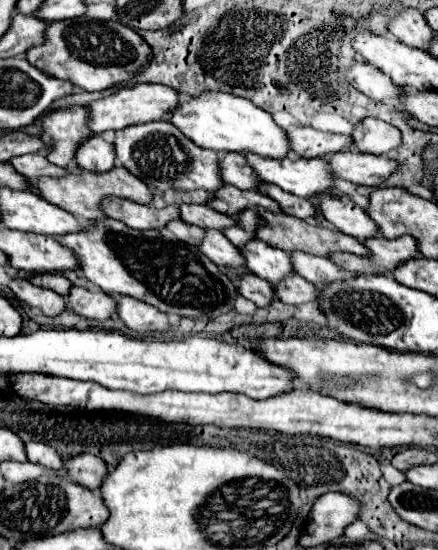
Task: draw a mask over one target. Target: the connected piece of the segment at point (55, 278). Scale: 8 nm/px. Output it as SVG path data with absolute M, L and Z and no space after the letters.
M47 272L45 274L35 274L31 278L31 284L41 286L41 288L49 288L49 290L55 290L61 296L67 296L69 294L69 288L71 288L71 282L63 274L47 274Z

